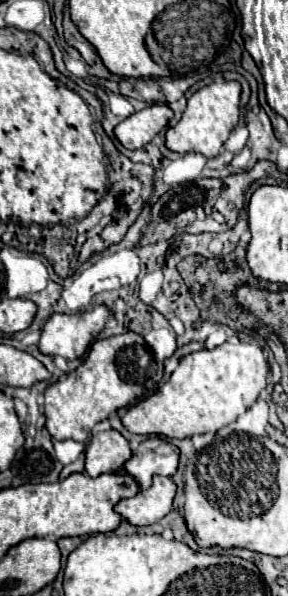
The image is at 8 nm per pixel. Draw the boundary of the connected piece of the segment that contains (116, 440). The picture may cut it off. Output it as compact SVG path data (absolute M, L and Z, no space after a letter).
M114 429L94 433L86 445L86 473L98 477L102 473L116 473L124 461L130 459L128 441Z

